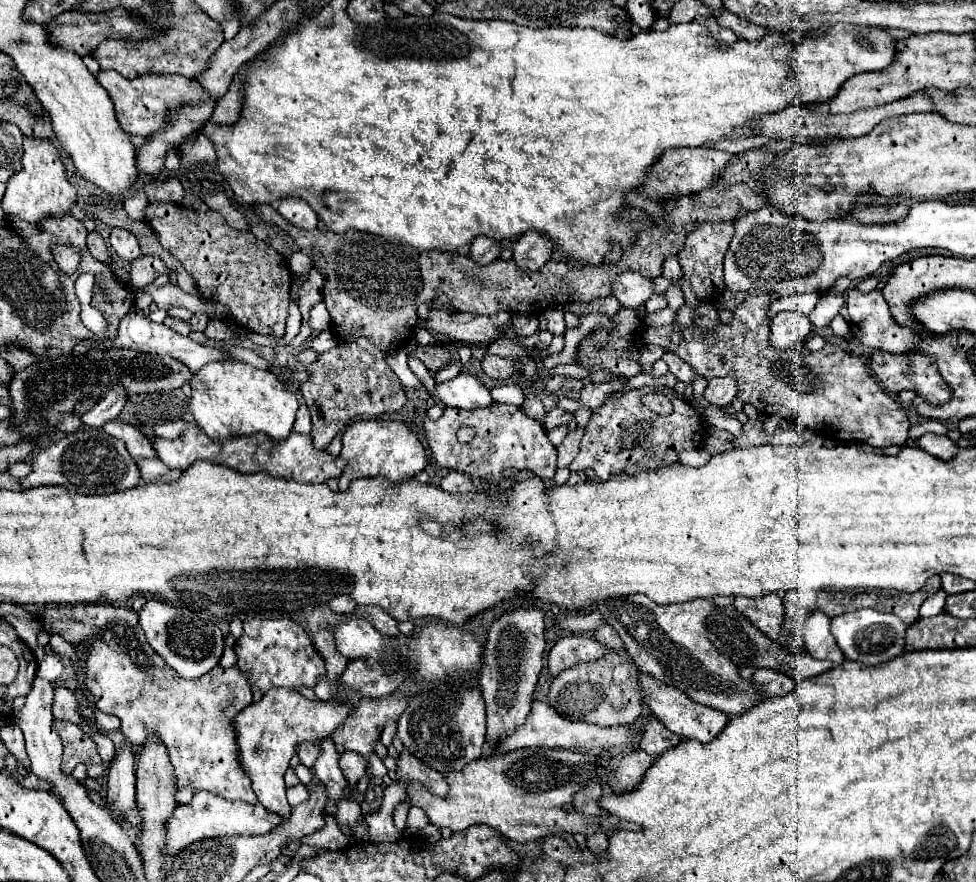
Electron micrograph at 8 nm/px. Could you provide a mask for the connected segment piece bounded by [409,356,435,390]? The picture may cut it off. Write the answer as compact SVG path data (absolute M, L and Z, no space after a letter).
M409 356L409 368L411 368L411 372L425 384L425 388L429 388L429 390L435 388L435 380L433 380L431 372L425 368L425 364L423 364L419 358Z

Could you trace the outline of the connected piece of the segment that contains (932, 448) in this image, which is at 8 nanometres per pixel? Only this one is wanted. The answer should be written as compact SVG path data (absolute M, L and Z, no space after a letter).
M923 434L917 440L917 444L925 452L929 452L941 460L949 460L959 452L959 446L953 440L949 440L947 436L937 436L937 434Z

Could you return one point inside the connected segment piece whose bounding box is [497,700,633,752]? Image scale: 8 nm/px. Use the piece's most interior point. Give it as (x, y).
(544, 727)

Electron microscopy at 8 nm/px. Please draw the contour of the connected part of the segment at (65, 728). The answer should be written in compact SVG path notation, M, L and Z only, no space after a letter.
M55 720L53 728L59 732L63 742L63 760L61 760L63 774L71 774L77 764L101 764L101 756L97 754L97 748L77 724Z

